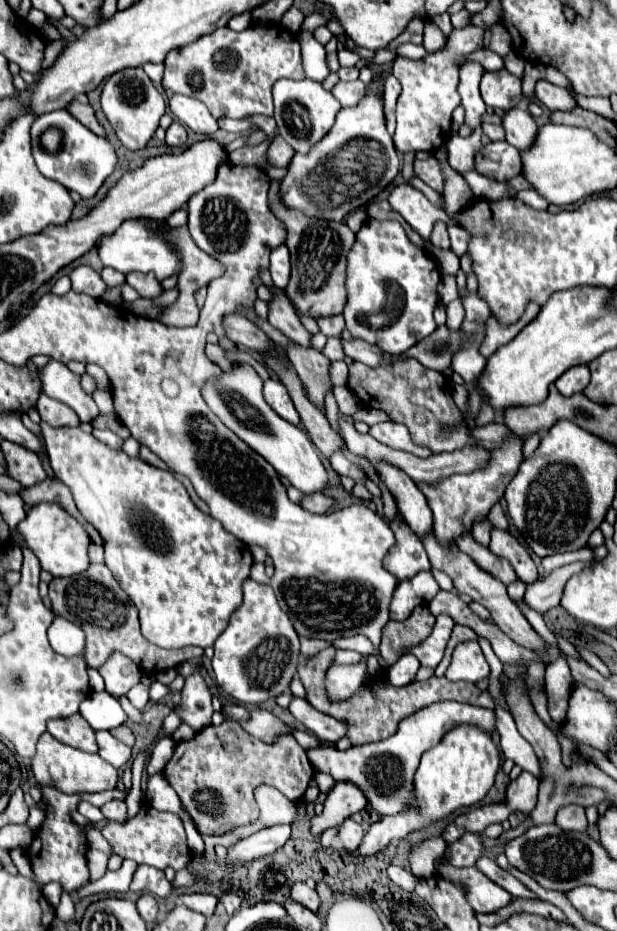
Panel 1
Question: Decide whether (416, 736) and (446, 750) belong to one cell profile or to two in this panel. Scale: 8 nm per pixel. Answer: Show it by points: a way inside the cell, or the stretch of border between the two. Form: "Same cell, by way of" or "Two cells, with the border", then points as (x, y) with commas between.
Two cells, with the border (414, 779), (420, 765), (420, 758), (425, 751), (437, 746), (441, 739), (451, 729), (457, 727), (457, 725), (477, 725)

